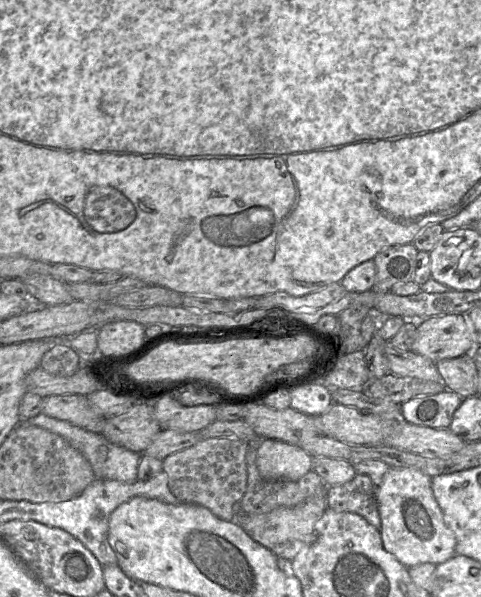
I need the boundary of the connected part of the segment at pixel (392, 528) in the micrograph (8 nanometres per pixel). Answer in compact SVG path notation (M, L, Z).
M390 467L377 486L376 499L384 548L407 568L423 563L438 565L456 554L455 535L445 524L431 481L432 477L418 469Z

